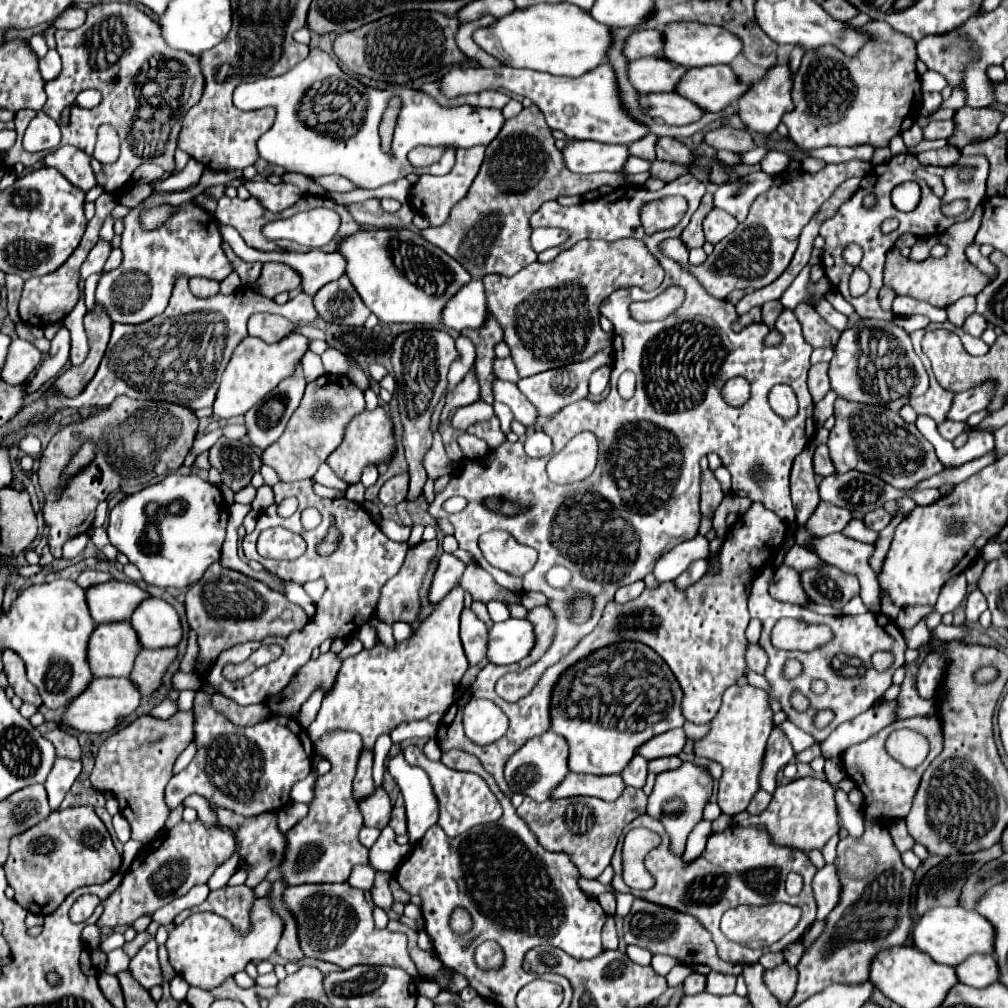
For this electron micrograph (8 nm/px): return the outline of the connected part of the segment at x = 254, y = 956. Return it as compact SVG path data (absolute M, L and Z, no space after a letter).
M261 897L251 907L251 929L247 933L239 933L239 929L231 927L227 919L215 913L193 913L181 925L175 925L169 931L165 947L177 975L181 975L193 987L215 989L227 977L243 971L249 961L261 961L275 953L281 929L281 919L269 911L269 897Z

